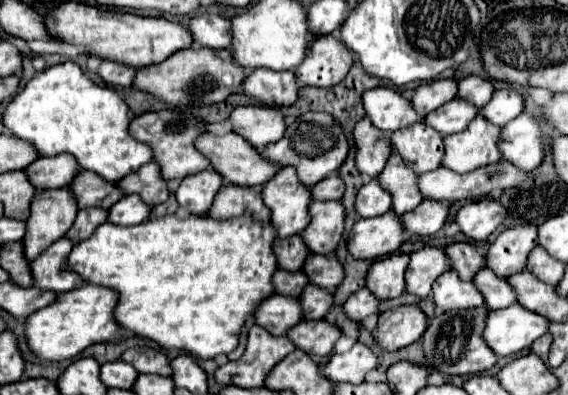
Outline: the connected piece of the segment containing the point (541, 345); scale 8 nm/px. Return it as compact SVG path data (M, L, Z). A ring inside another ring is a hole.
M546 334L546 336L540 336L534 344L532 344L532 352L538 354L544 362L548 360L548 352L550 352L550 346L552 346L552 336Z

